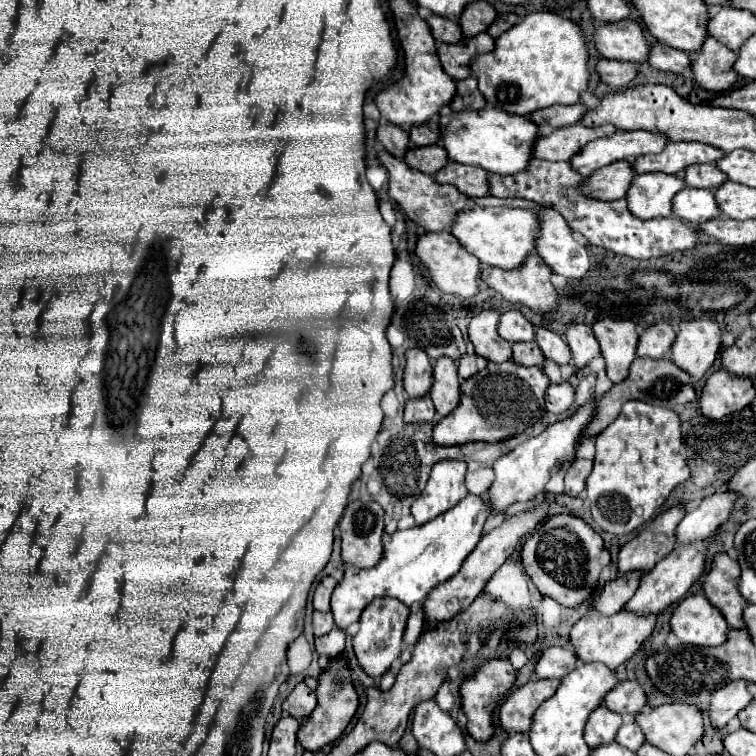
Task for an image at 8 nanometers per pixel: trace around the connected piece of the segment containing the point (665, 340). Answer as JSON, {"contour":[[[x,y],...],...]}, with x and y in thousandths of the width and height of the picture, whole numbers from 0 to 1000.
{"contour":[[[873,425],[847,443],[841,470],[860,472],[860,475],[878,475],[889,459],[892,448],[894,448],[894,440],[892,440],[889,430],[881,425]]]}

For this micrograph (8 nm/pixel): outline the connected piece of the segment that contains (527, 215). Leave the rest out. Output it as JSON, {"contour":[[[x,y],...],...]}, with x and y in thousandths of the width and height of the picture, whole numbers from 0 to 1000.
{"contour":[[[627,274],[606,282],[603,298],[598,300],[601,313],[638,348],[661,356],[688,353],[701,335],[709,329],[709,313],[714,306],[714,290],[706,279],[672,276],[672,274]]]}

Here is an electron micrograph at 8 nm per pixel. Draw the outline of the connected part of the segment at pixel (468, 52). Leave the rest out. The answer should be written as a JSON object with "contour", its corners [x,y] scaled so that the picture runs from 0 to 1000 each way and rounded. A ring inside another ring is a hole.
{"contour":[[[635,44],[622,52],[611,52],[603,60],[582,60],[579,62],[579,75],[587,89],[587,94],[601,102],[603,107],[619,104],[624,99],[622,86],[630,73],[648,70],[653,62],[653,52],[646,44]]]}

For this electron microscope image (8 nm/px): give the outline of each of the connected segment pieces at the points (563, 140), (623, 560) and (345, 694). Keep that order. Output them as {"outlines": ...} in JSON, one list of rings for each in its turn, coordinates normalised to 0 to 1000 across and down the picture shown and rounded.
{"outlines":[[[[765,163],[757,168],[741,168],[725,179],[717,179],[709,187],[706,205],[709,210],[725,210],[725,213],[754,213],[775,189],[794,181],[807,181],[815,173],[817,171],[812,165],[775,168]]],[[[894,668],[862,687],[847,708],[841,708],[820,726],[820,758],[831,758],[839,753],[860,755],[862,747],[878,739],[894,724],[894,694],[905,681],[905,668]]],[[[439,872],[437,874],[437,882],[434,888],[429,888],[421,898],[421,911],[418,911],[418,919],[421,919],[421,933],[418,938],[413,940],[413,946],[407,951],[399,954],[399,962],[394,967],[394,983],[405,991],[405,993],[423,993],[426,988],[431,988],[434,983],[444,980],[455,964],[460,962],[463,951],[468,948],[471,938],[474,938],[474,919],[471,919],[471,911],[466,906],[466,898],[463,898],[463,885],[458,880],[458,874],[447,874],[447,872]]]]}

